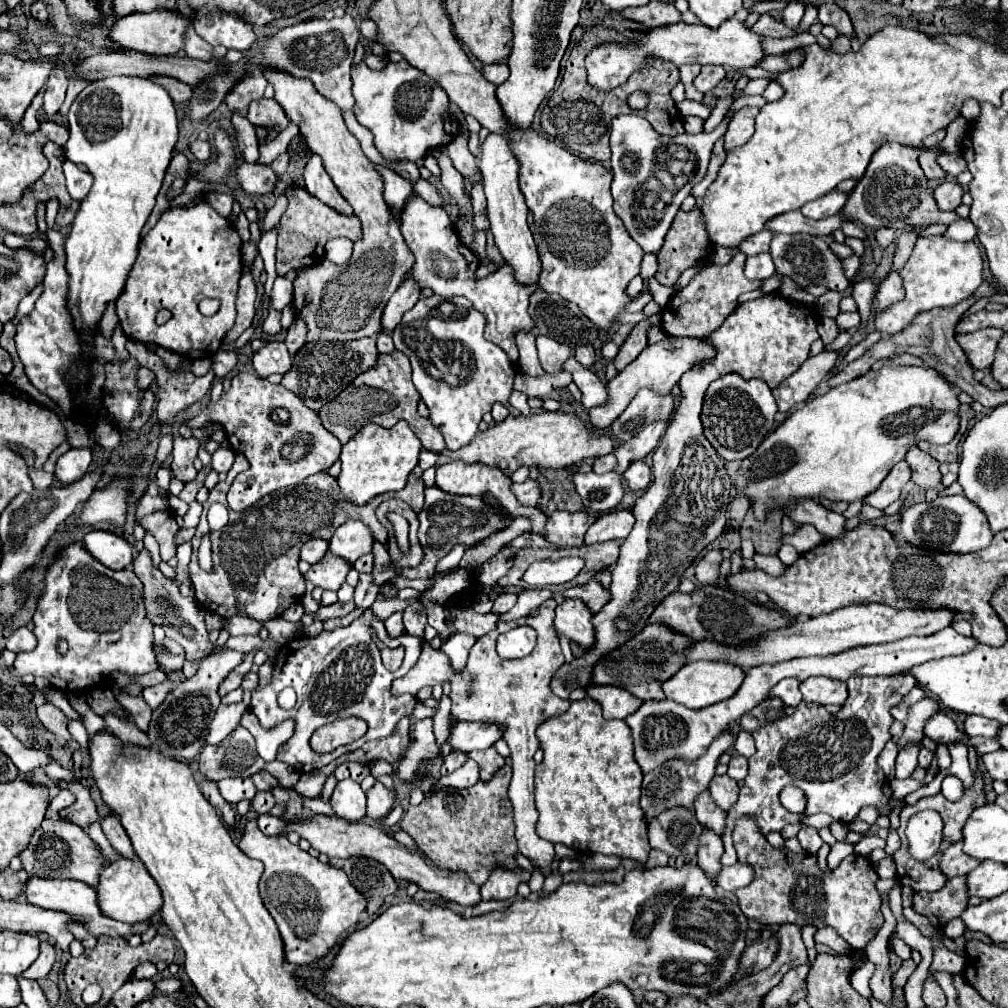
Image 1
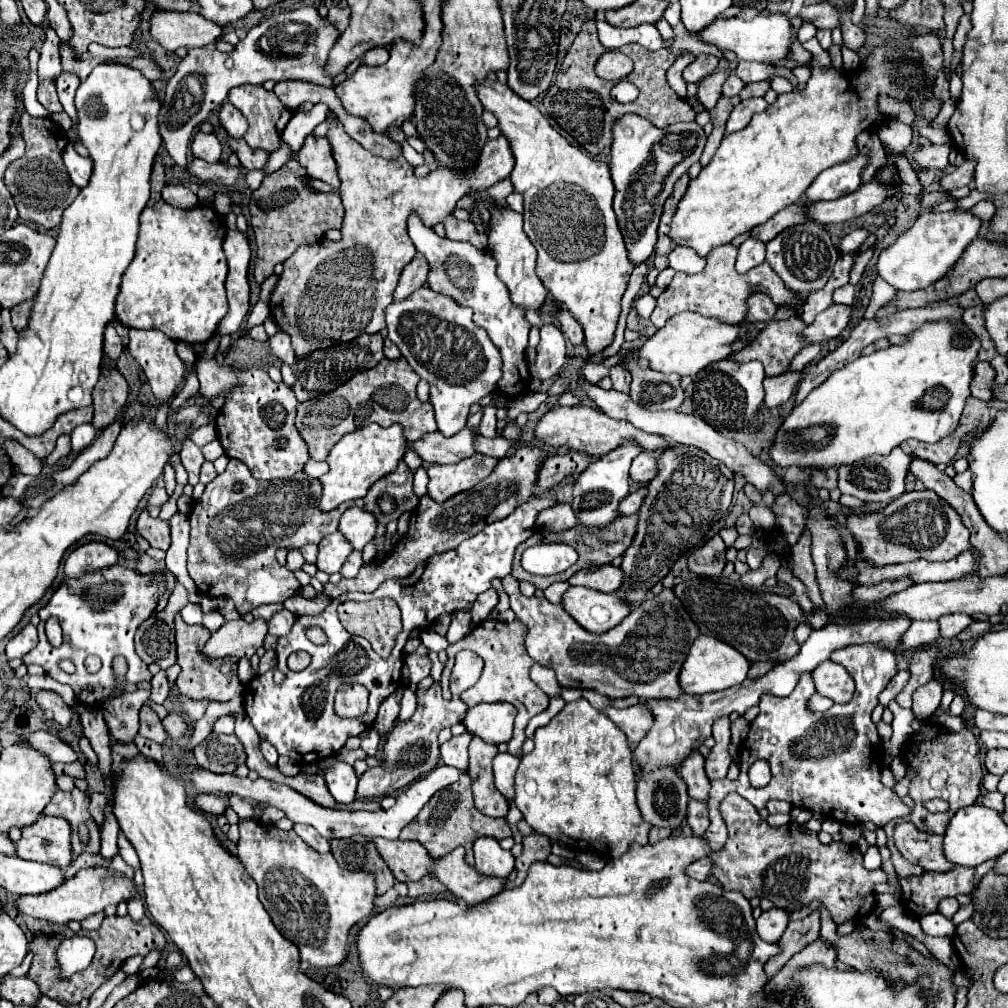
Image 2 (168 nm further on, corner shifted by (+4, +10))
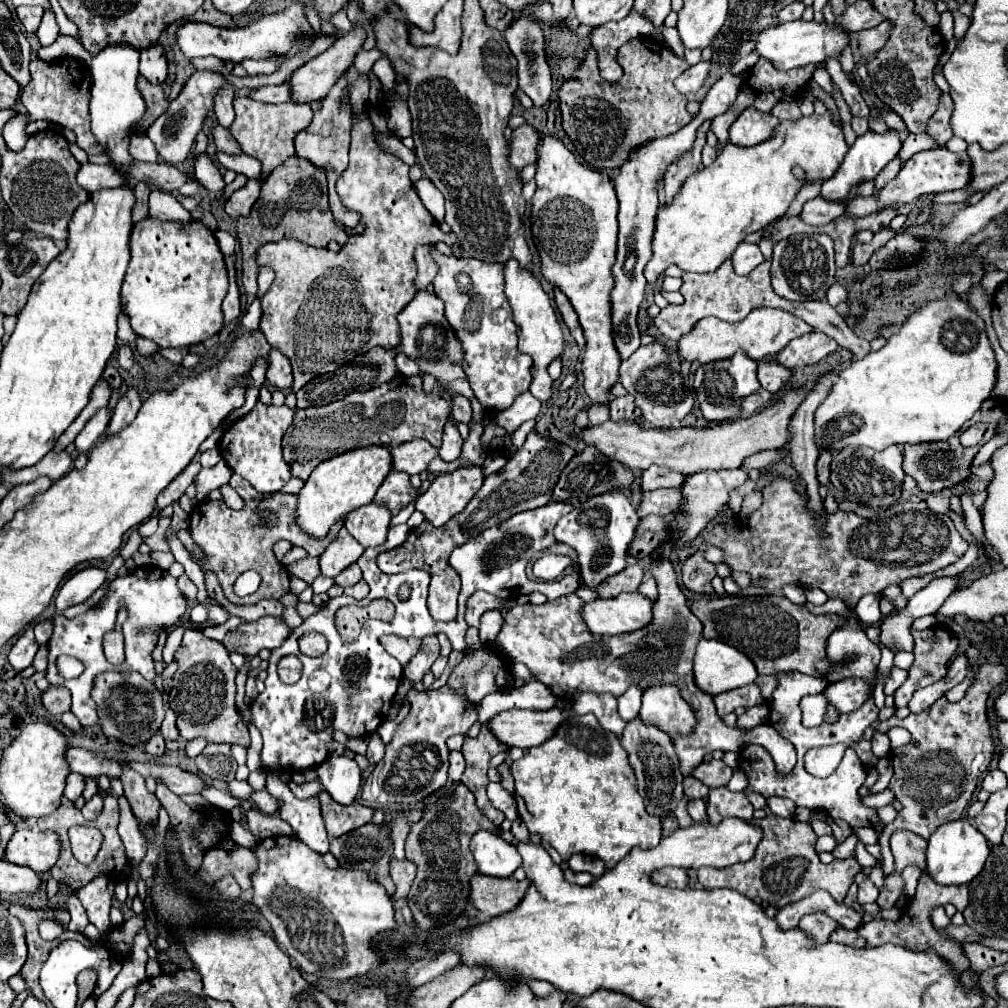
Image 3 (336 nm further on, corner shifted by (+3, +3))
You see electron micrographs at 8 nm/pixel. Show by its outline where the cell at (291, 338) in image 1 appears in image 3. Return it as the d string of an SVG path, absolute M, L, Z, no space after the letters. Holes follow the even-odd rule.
M271 349L269 351L269 369L267 369L265 377L277 389L291 387L291 383L293 383L291 365L289 365L289 359L279 349Z

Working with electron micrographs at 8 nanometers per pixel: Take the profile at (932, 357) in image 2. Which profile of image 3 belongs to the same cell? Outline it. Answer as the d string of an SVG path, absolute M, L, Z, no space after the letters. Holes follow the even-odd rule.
M963 299L931 301L917 309L879 351L855 359L831 387L815 411L815 445L839 453L845 447L871 447L883 451L889 445L919 445L945 441L973 417L995 385L995 355L989 345L985 323Z

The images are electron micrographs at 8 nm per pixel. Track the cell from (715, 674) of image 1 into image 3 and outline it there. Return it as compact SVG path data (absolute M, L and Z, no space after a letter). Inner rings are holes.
M713 639L699 641L693 673L697 687L711 697L739 689L757 679L753 663L743 653Z

